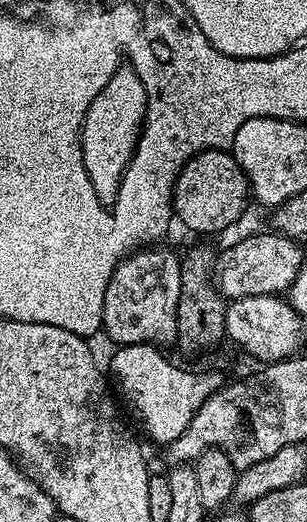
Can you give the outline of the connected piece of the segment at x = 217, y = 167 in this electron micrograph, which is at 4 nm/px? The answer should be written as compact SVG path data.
M226 150L200 152L182 167L174 184L174 212L194 232L222 232L242 216L250 200L247 169Z

